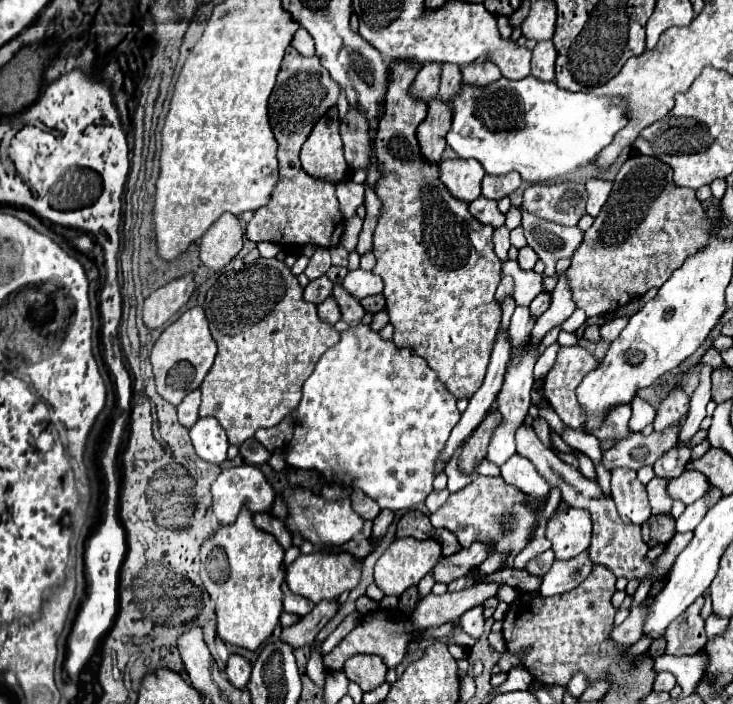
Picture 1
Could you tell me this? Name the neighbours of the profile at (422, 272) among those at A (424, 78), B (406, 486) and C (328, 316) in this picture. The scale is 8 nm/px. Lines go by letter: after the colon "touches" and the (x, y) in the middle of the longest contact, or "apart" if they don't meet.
A: touches (413, 83)
B: touches (428, 367)
C: apart

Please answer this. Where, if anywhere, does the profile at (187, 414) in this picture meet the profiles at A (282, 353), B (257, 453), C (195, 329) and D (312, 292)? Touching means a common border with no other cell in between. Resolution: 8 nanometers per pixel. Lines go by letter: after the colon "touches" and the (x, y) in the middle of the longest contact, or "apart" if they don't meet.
A: touches (200, 403)
B: apart
C: touches (186, 395)
D: apart

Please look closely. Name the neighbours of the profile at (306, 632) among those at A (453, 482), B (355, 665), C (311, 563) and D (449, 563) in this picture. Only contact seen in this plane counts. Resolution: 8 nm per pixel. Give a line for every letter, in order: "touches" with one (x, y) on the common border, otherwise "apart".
A: apart
B: apart
C: touches (327, 600)
D: apart

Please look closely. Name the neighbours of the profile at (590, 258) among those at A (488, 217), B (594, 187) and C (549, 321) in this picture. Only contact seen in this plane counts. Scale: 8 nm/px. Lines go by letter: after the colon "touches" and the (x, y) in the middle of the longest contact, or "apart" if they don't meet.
A: apart
B: touches (606, 200)
C: touches (570, 289)

